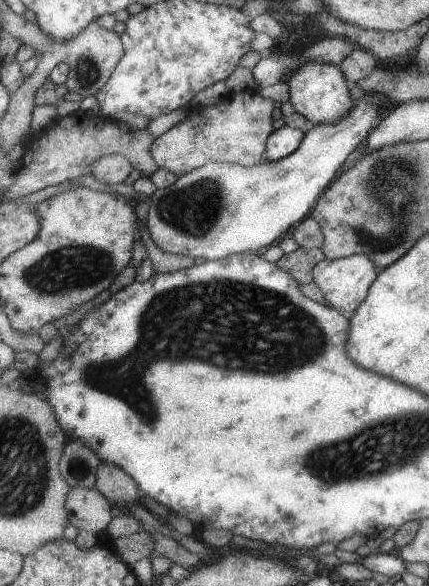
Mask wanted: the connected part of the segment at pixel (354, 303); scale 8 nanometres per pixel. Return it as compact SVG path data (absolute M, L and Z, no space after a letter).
M356 254L335 260L324 258L324 261L315 267L314 272L314 282L324 291L326 303L339 310L355 313L369 296L371 285L376 281L380 269L368 255Z

